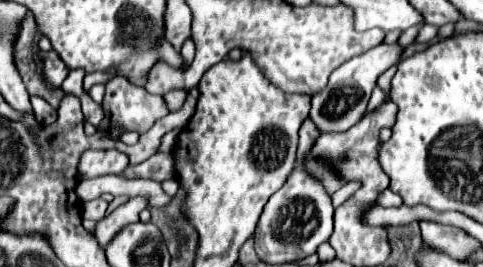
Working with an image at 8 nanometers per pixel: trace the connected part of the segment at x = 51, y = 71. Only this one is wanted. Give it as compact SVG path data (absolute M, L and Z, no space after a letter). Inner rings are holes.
M41 52L43 56L43 72L47 76L47 80L55 86L59 86L65 76L69 74L69 70L65 68L65 64L61 64L61 58L57 56L57 52Z

